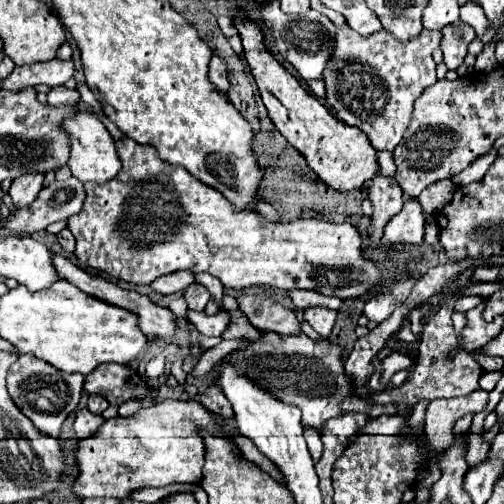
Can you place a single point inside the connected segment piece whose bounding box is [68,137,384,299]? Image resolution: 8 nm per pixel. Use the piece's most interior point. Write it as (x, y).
(154, 218)

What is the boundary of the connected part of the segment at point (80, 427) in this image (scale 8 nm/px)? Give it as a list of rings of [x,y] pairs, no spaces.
[[[80,409],[80,411],[76,413],[76,421],[74,421],[76,437],[82,439],[82,437],[88,437],[88,435],[96,433],[102,423],[104,423],[104,417],[102,417],[102,415],[94,415],[94,413],[90,413],[88,409]]]

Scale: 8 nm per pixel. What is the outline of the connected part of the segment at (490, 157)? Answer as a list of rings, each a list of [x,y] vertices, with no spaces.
[[[490,151],[490,153],[486,153],[486,155],[482,155],[480,159],[476,159],[468,169],[464,169],[460,175],[454,175],[454,179],[452,179],[452,183],[454,185],[458,185],[458,187],[462,187],[462,185],[468,185],[468,183],[472,183],[472,181],[478,181],[478,179],[482,179],[484,177],[484,173],[488,171],[488,167],[492,165],[492,161],[496,159],[496,151]]]

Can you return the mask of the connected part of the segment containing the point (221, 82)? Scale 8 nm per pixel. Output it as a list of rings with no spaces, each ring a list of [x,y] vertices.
[[[212,57],[212,61],[210,61],[210,73],[208,73],[208,77],[210,77],[210,81],[212,81],[212,85],[220,91],[220,93],[228,93],[228,71],[226,71],[226,63],[220,59],[220,57]]]

